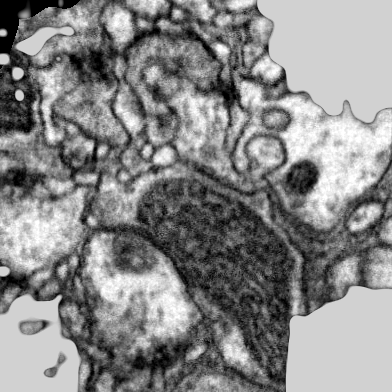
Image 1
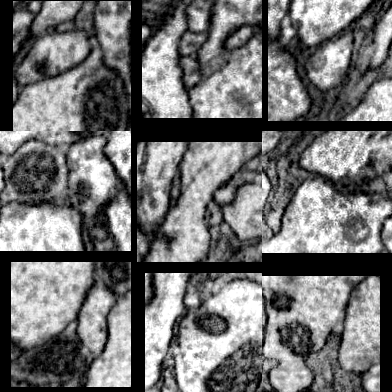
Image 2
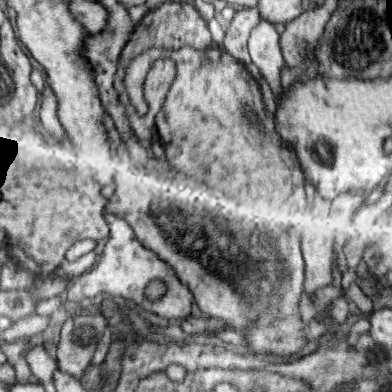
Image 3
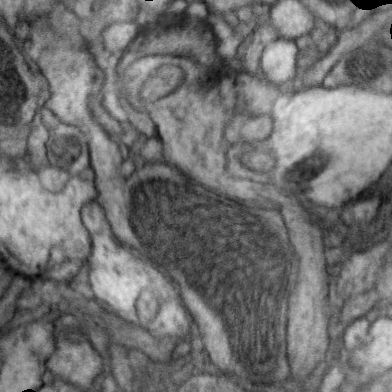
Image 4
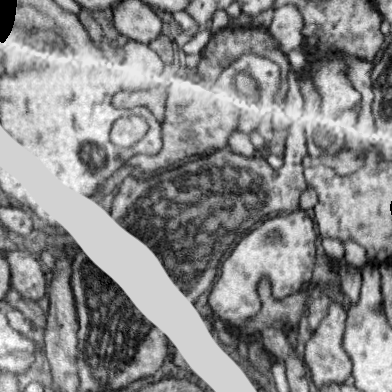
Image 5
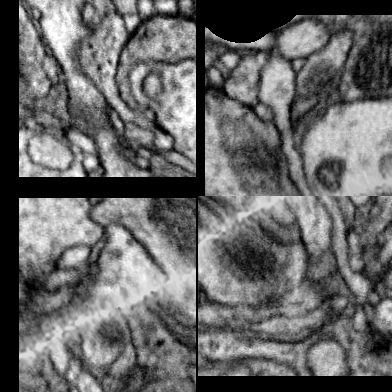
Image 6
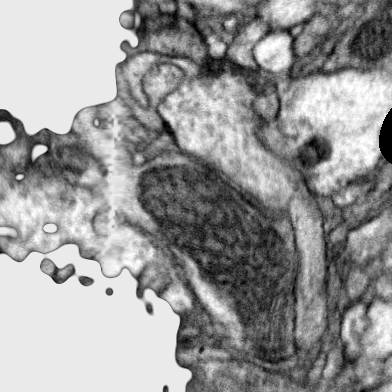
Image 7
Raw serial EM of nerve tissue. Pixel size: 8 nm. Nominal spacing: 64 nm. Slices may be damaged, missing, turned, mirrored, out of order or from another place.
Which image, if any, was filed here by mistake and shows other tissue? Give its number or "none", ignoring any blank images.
2

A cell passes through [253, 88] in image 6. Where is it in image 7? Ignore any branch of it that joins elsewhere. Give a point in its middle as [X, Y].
[240, 54]

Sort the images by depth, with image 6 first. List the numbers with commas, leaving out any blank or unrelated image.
6, 3, 7, 4, 5, 1

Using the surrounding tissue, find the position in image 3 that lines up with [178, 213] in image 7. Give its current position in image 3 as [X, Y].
[184, 222]

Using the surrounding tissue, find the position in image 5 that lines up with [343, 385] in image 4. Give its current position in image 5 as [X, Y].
[30, 375]

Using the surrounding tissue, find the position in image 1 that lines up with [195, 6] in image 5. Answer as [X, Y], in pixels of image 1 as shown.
[218, 7]

